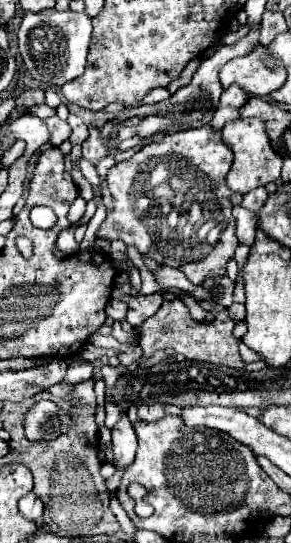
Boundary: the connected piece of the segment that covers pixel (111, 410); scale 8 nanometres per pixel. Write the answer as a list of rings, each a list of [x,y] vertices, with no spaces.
[[[109,399],[106,400],[105,404],[105,426],[112,429],[120,420],[121,409],[118,405],[111,402]]]

